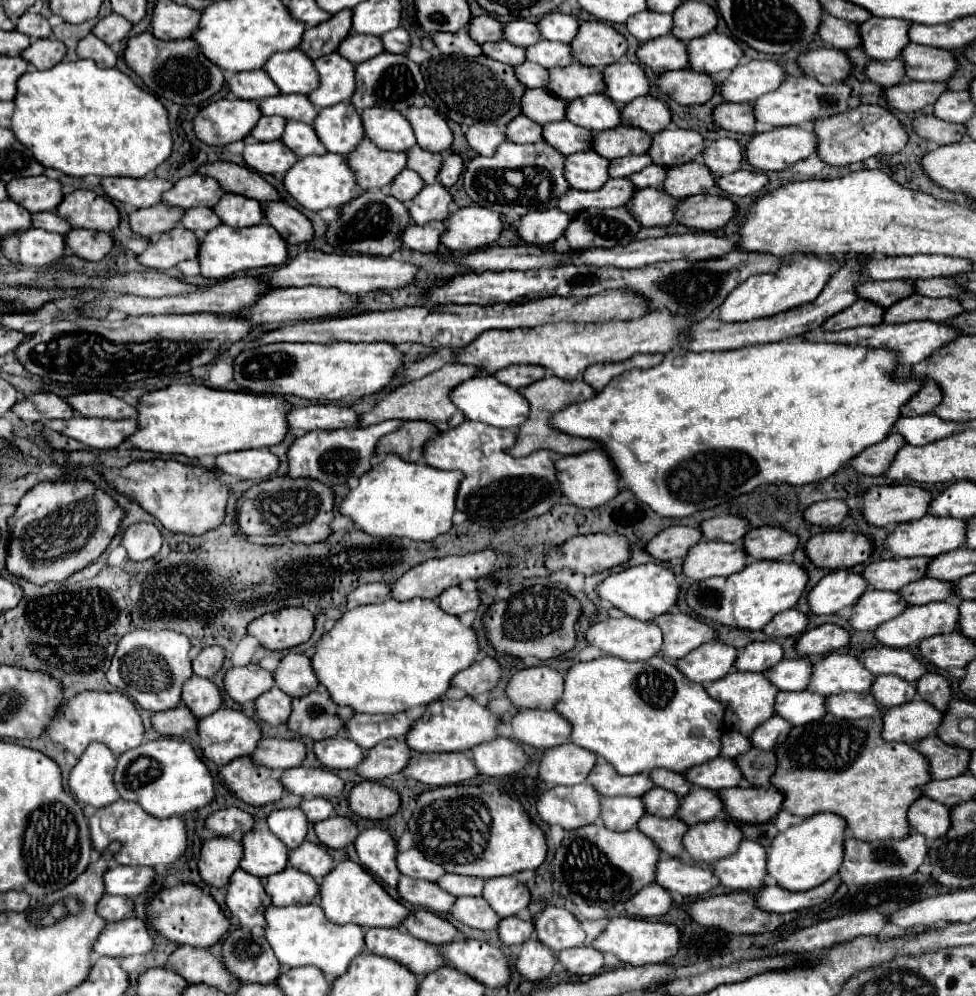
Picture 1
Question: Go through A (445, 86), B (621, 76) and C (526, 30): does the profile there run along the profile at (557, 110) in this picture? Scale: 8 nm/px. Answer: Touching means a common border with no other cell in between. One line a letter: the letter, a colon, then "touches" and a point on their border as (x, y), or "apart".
A: touches (521, 100)
B: apart
C: apart

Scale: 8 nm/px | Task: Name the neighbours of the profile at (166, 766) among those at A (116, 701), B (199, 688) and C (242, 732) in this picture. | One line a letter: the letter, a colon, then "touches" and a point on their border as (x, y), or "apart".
A: touches (130, 748)
B: apart
C: touches (201, 756)

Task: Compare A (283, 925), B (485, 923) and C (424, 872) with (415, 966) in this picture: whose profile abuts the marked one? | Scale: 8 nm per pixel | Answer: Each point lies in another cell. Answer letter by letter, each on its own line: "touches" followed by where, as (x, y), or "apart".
A: touches (365, 939)
B: apart
C: apart

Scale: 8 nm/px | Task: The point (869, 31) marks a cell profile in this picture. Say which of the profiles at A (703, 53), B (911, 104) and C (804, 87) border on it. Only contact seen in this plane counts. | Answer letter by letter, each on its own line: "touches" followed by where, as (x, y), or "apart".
A: apart
B: apart
C: apart

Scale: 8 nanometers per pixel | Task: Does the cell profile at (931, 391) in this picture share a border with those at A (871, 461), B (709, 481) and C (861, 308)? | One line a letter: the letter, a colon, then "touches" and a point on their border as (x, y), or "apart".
A: apart
B: touches (909, 399)
C: apart

